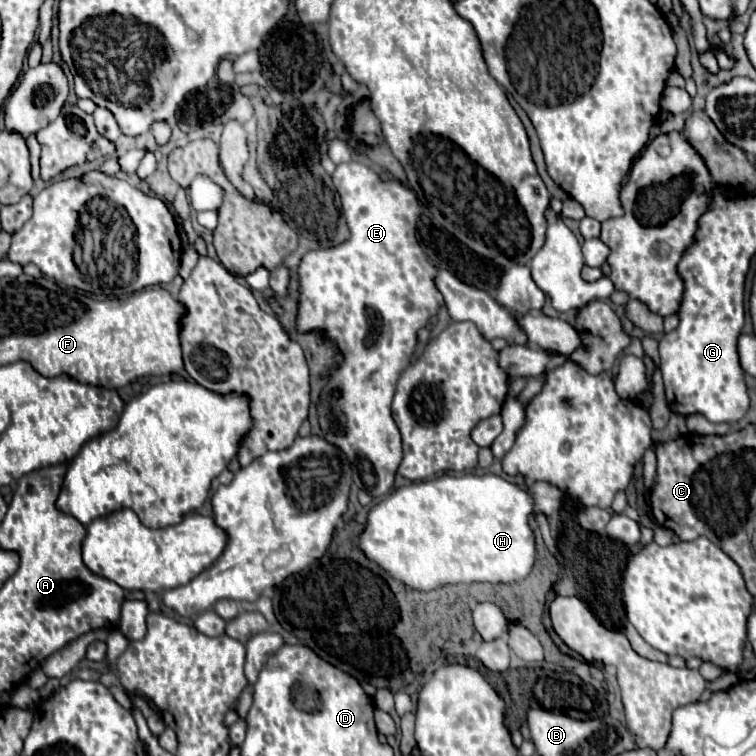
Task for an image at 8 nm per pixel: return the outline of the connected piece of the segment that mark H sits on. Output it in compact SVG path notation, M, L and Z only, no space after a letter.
M468 473L460 477L442 475L388 493L384 501L368 513L360 549L394 579L418 591L432 591L450 583L514 583L528 577L536 559L534 531L528 523L528 517L534 513L534 495L530 489L520 489L504 477L492 473Z

